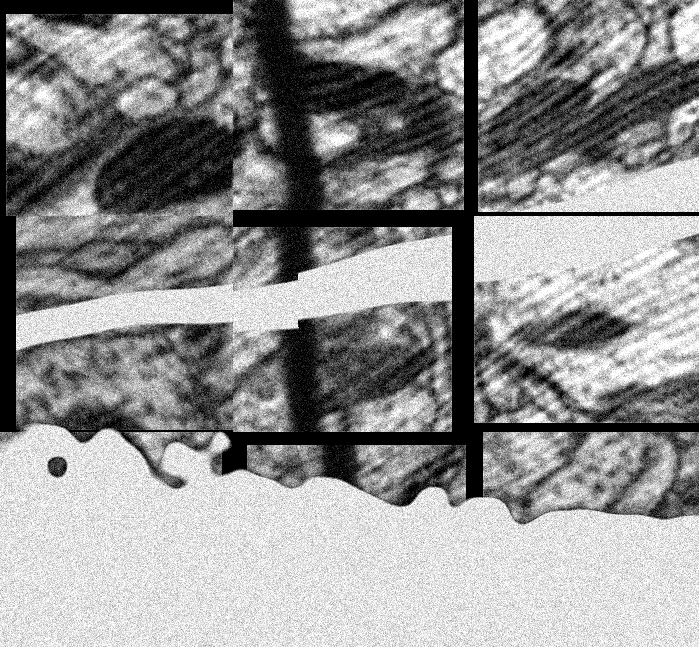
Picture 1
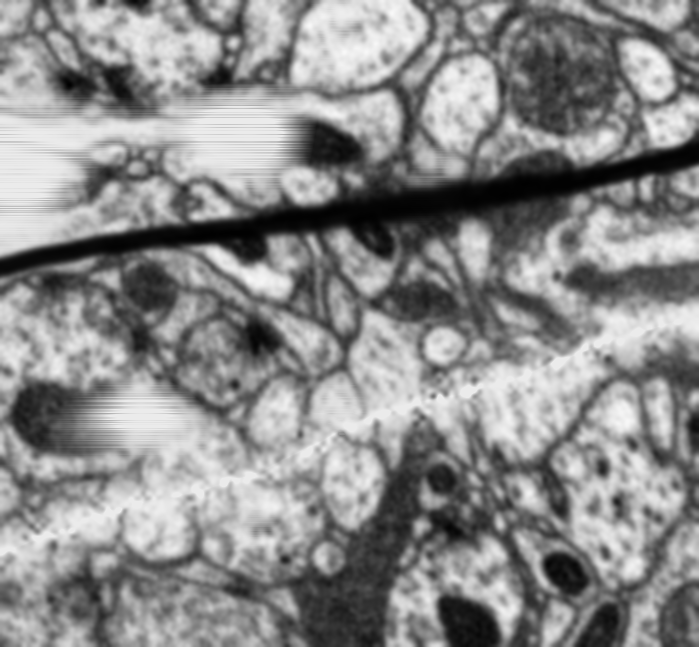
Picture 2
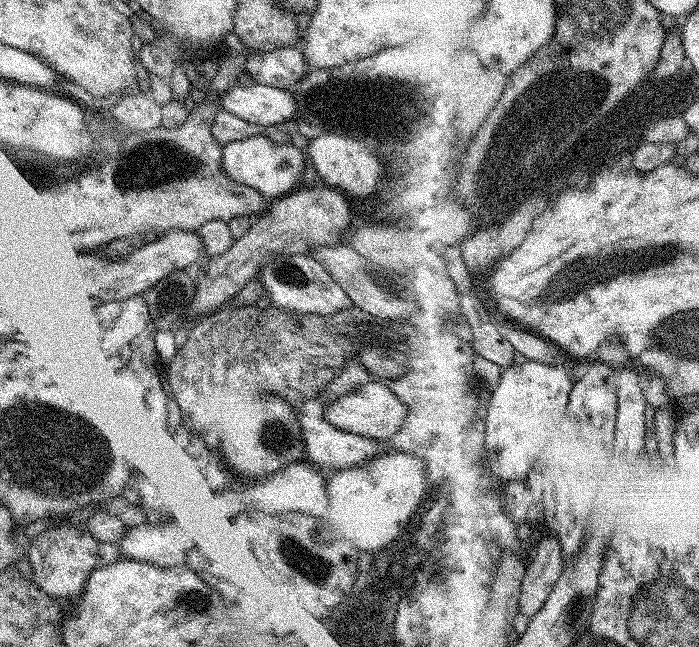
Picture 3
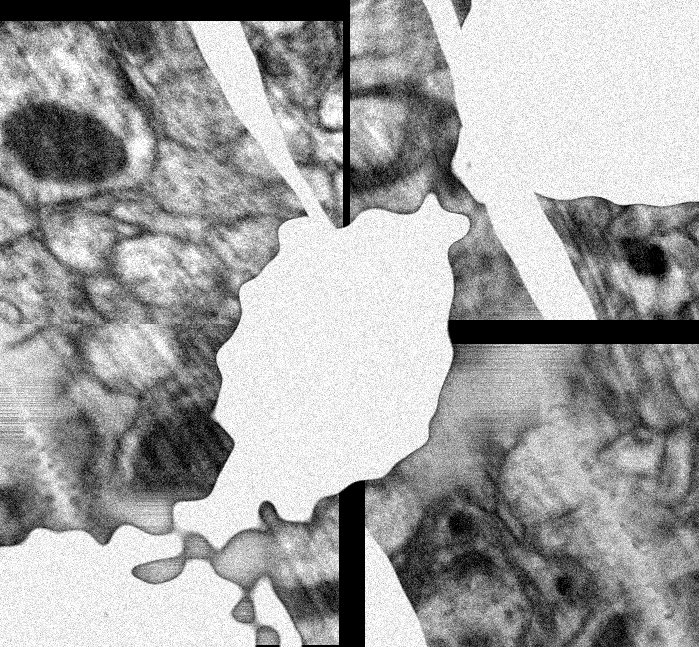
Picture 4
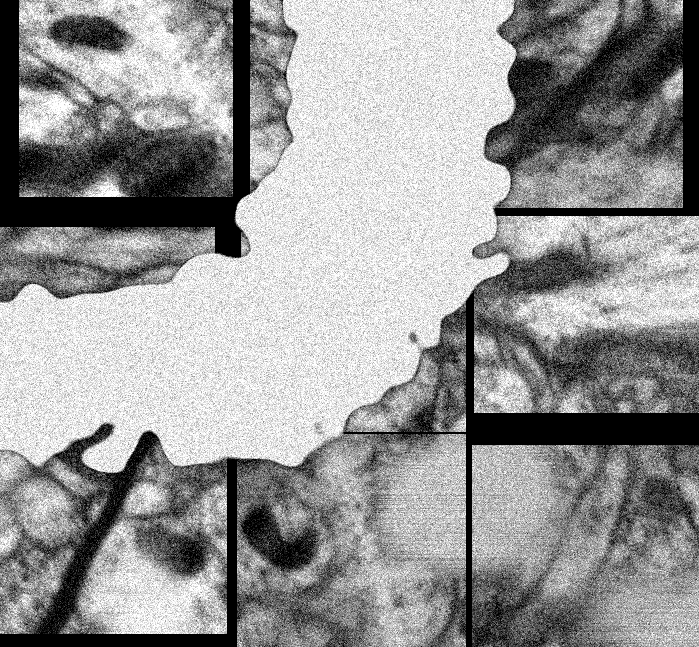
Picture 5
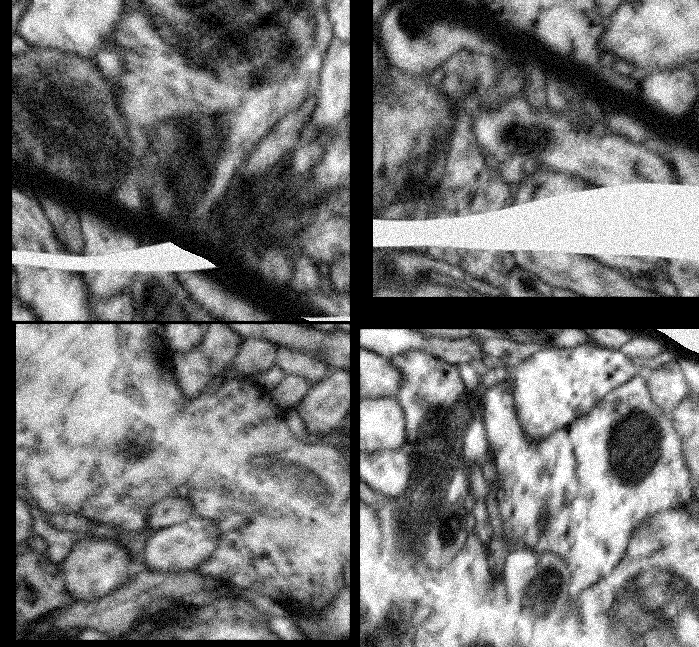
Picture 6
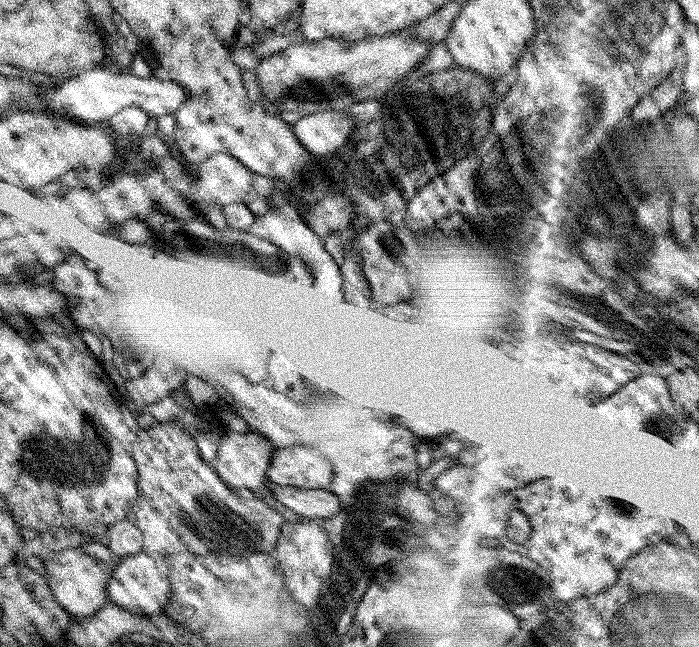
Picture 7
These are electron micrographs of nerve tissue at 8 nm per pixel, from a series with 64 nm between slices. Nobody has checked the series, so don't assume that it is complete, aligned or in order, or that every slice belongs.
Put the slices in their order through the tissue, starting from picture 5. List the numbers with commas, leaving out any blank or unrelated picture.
5, 1, 3, 4, 2, 7, 6

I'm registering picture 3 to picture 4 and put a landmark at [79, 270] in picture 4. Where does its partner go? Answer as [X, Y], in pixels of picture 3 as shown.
[58, 604]

